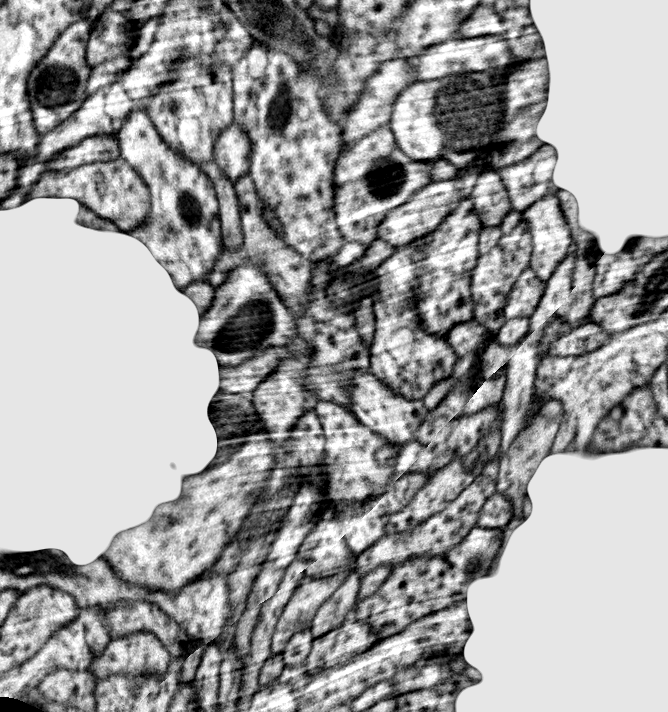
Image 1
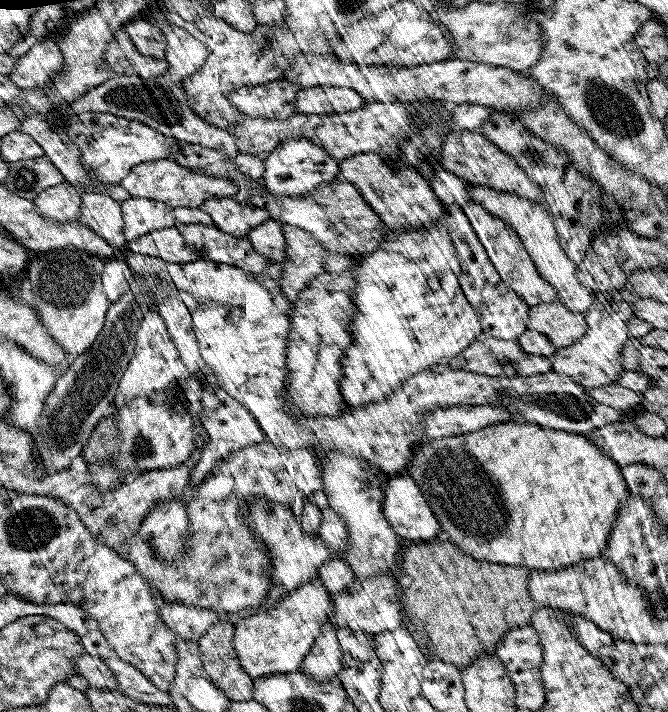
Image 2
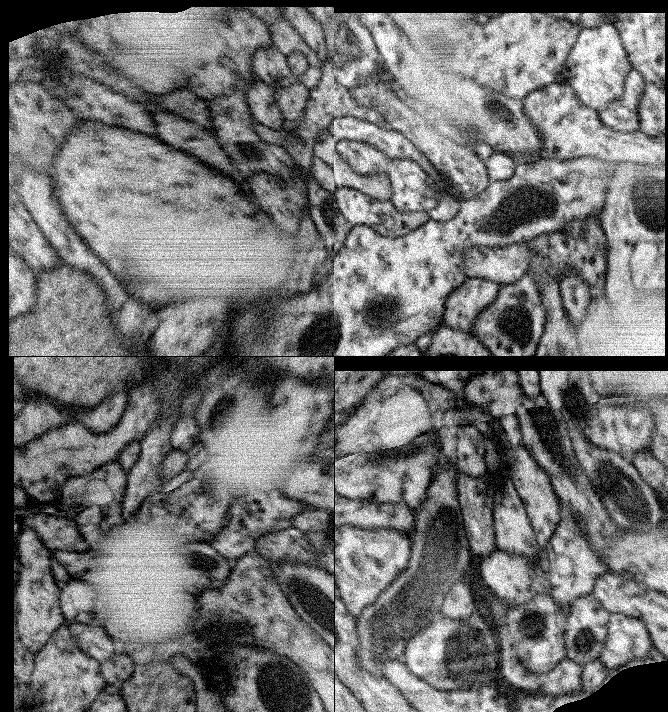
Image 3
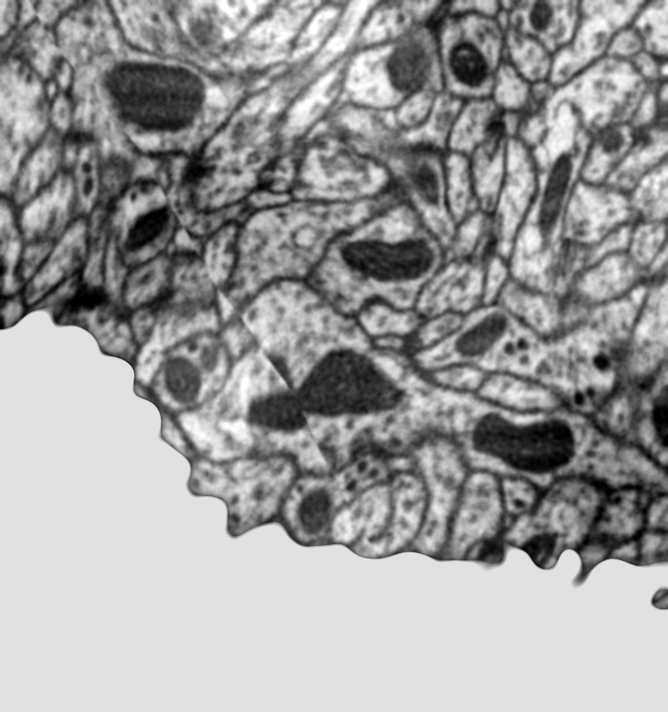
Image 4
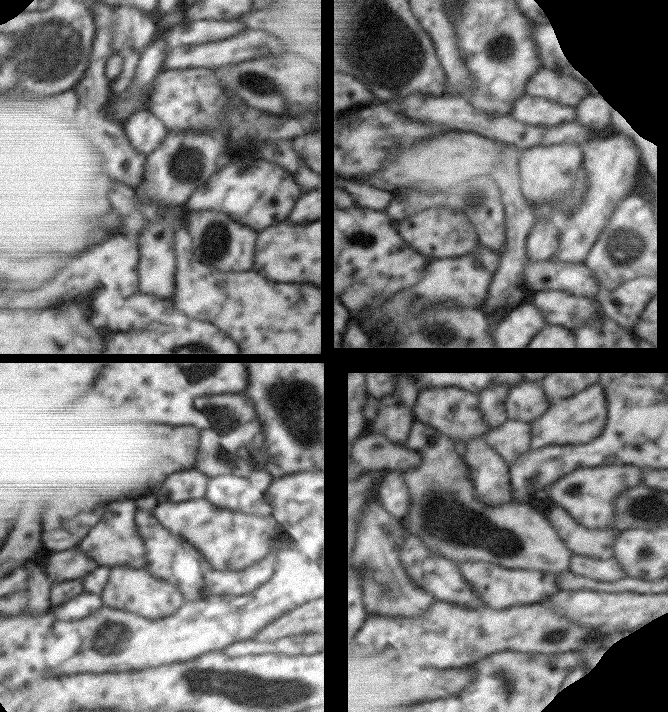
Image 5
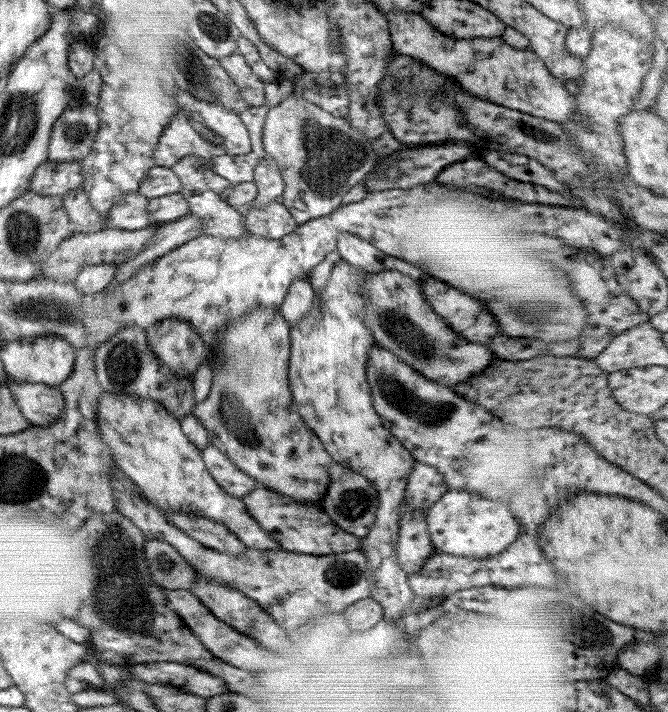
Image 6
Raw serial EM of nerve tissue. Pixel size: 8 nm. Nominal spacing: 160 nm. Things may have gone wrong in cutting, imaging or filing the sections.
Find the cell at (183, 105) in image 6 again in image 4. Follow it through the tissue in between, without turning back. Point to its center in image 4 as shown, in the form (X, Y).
(591, 212)

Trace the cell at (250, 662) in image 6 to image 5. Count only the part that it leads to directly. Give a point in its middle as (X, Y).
(251, 44)

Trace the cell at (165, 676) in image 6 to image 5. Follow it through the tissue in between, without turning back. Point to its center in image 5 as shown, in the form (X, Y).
(220, 5)

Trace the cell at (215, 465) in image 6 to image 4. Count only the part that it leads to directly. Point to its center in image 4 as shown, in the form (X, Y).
(217, 267)

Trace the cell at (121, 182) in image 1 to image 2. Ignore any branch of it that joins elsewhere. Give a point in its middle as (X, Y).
(217, 649)

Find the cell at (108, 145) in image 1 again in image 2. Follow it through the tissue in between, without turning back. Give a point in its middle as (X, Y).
(194, 696)

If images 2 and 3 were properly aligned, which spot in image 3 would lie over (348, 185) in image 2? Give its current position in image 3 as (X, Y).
(495, 291)

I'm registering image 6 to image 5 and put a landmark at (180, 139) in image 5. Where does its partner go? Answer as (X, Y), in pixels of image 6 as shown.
(334, 593)

